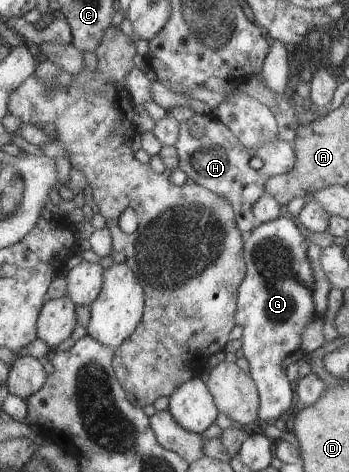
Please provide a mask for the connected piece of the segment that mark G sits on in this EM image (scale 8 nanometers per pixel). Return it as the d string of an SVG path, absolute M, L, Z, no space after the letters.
M282 214L276 219L260 223L250 231L250 236L243 243L245 275L237 289L235 303L235 325L242 327L241 349L243 357L249 363L250 377L254 382L259 397L258 424L273 423L277 417L290 407L293 390L284 374L282 361L300 349L300 337L306 323L314 316L312 267L306 255L307 239L300 233L292 217Z

